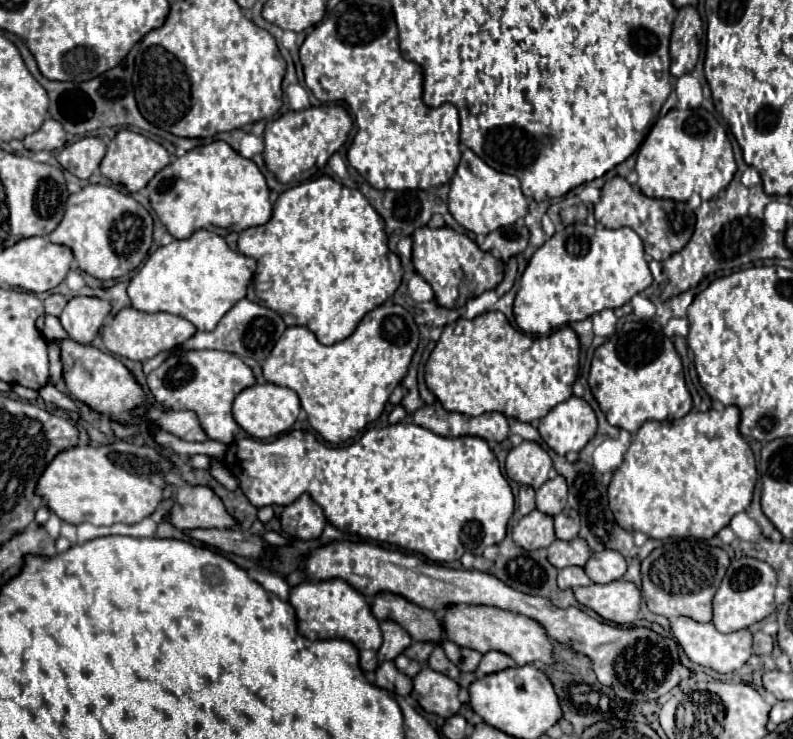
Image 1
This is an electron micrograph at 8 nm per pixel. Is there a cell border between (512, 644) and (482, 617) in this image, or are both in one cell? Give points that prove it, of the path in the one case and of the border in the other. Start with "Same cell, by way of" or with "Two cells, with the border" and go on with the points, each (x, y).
Same cell, by way of (510, 644)

